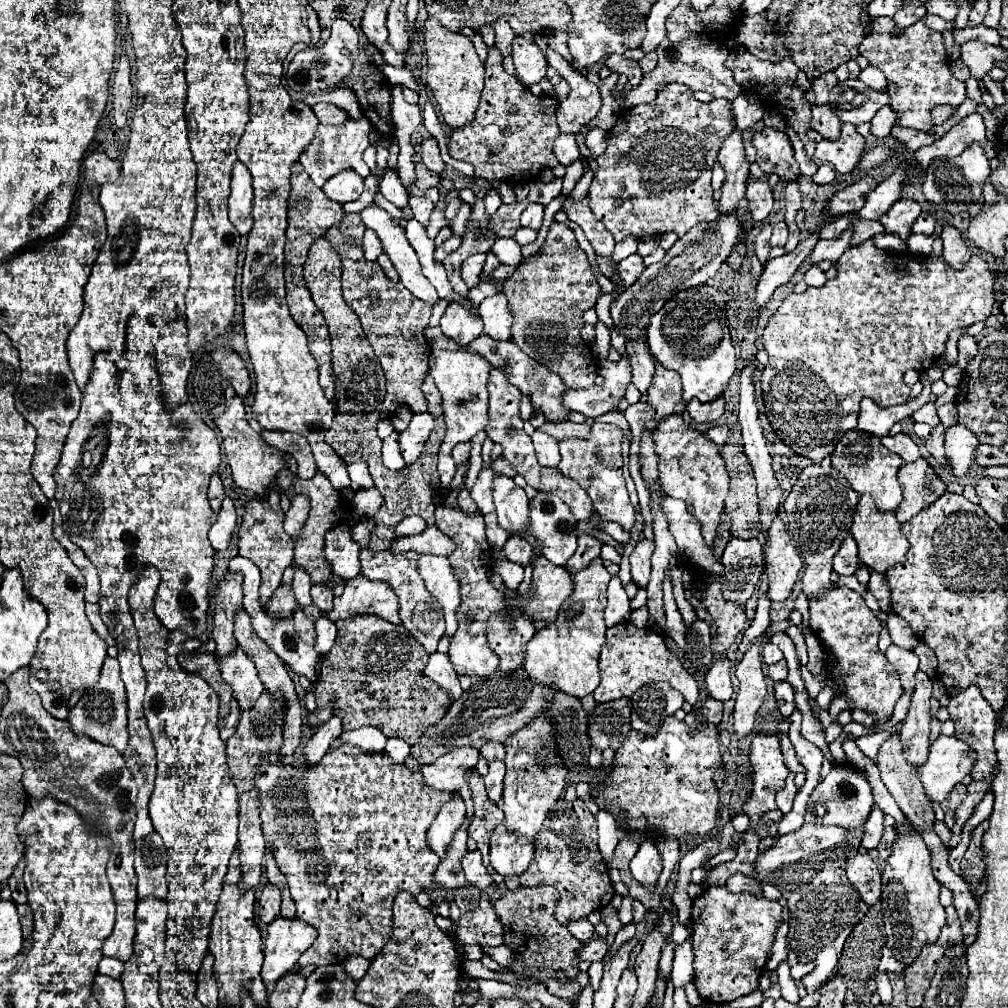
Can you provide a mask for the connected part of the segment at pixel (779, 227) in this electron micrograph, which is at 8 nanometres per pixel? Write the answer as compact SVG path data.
M777 222L773 226L773 236L771 236L771 246L785 246L787 242L787 224L785 222Z

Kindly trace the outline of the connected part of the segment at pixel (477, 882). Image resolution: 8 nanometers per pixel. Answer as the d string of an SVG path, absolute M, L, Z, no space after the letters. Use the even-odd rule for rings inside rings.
M475 850L475 852L467 852L465 856L463 856L463 860L461 860L461 864L463 864L463 872L465 872L465 876L467 876L467 882L471 884L471 886L477 886L479 890L487 890L489 886L491 886L491 876L489 876L489 872L485 870L485 866L483 866L483 862L481 862L481 854Z

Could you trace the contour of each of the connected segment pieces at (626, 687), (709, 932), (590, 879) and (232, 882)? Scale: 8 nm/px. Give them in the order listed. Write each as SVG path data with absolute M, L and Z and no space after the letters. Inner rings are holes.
M621 622L607 630L607 642L599 656L599 670L601 670L601 684L593 692L595 702L611 702L623 696L631 696L643 684L653 680L665 680L675 690L679 690L685 702L695 704L699 699L699 688L696 680L683 668L679 658L667 650L663 636L655 634L653 630L639 630L629 622Z
M712 886L693 900L693 984L705 1002L727 1004L759 986L779 918L779 902L751 892L731 893L725 886Z
M557 800L549 820L541 826L541 834L535 840L535 858L521 874L521 886L551 884L559 890L557 920L567 924L573 918L583 918L589 912L605 908L615 890L609 880L609 868L597 848L597 820L581 800Z
M235 850L229 860L229 870L225 874L223 892L217 902L217 912L211 922L209 934L209 952L215 956L215 980L219 984L219 1000L239 1006L241 1004L241 990L249 990L251 998L259 1004L267 1002L267 988L261 980L261 964L263 964L263 950L261 950L261 934L253 920L253 902L255 890L241 892L237 884L241 880L241 866L239 866L239 852Z

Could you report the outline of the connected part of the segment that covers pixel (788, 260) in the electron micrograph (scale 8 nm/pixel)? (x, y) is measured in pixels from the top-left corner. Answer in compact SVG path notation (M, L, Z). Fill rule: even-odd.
M819 216L819 224L817 224L815 232L807 240L801 240L793 252L783 254L781 258L773 258L773 260L767 262L765 272L763 272L763 276L761 276L759 284L757 284L757 298L755 298L755 302L759 304L759 308L763 308L771 300L775 288L785 284L795 274L795 270L801 266L801 262L805 262L805 258L815 248L817 240L819 240L819 230L825 224L833 222L833 220L835 220L833 216Z

